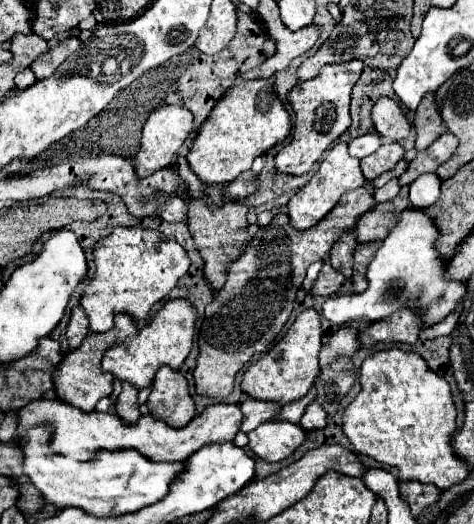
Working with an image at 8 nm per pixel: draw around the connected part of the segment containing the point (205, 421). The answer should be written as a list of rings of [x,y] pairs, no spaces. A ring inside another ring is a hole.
[[[37,399],[19,411],[21,431],[37,423],[49,423],[53,427],[53,441],[51,441],[53,451],[77,461],[91,459],[93,451],[97,449],[123,449],[123,447],[133,447],[153,461],[183,461],[203,445],[233,441],[237,431],[241,431],[241,421],[243,415],[239,405],[229,405],[229,403],[209,405],[199,417],[193,417],[191,423],[183,429],[173,429],[167,423],[153,419],[151,415],[141,417],[135,425],[125,425],[115,413],[101,413],[101,411],[83,413],[81,409],[63,403],[61,399]]]

